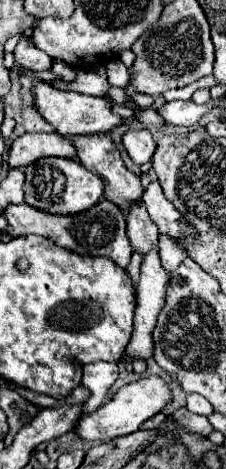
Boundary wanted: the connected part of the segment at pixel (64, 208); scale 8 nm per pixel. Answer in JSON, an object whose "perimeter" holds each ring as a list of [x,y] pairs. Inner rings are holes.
{"perimeter":[[[41,158],[29,166],[25,166],[25,202],[41,212],[73,216],[89,210],[103,198],[103,184],[97,176],[93,176],[87,168],[83,168],[77,160],[61,160],[61,158]],[[63,174],[63,180],[59,178]]]}

